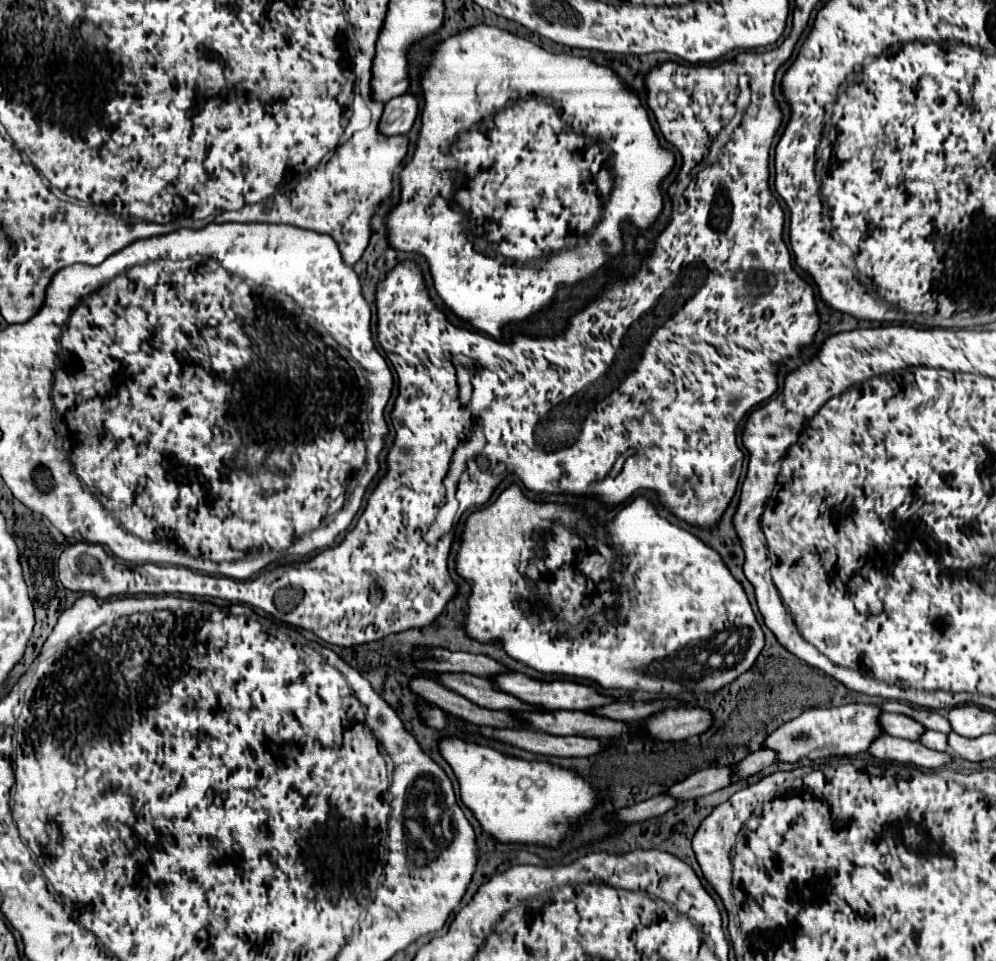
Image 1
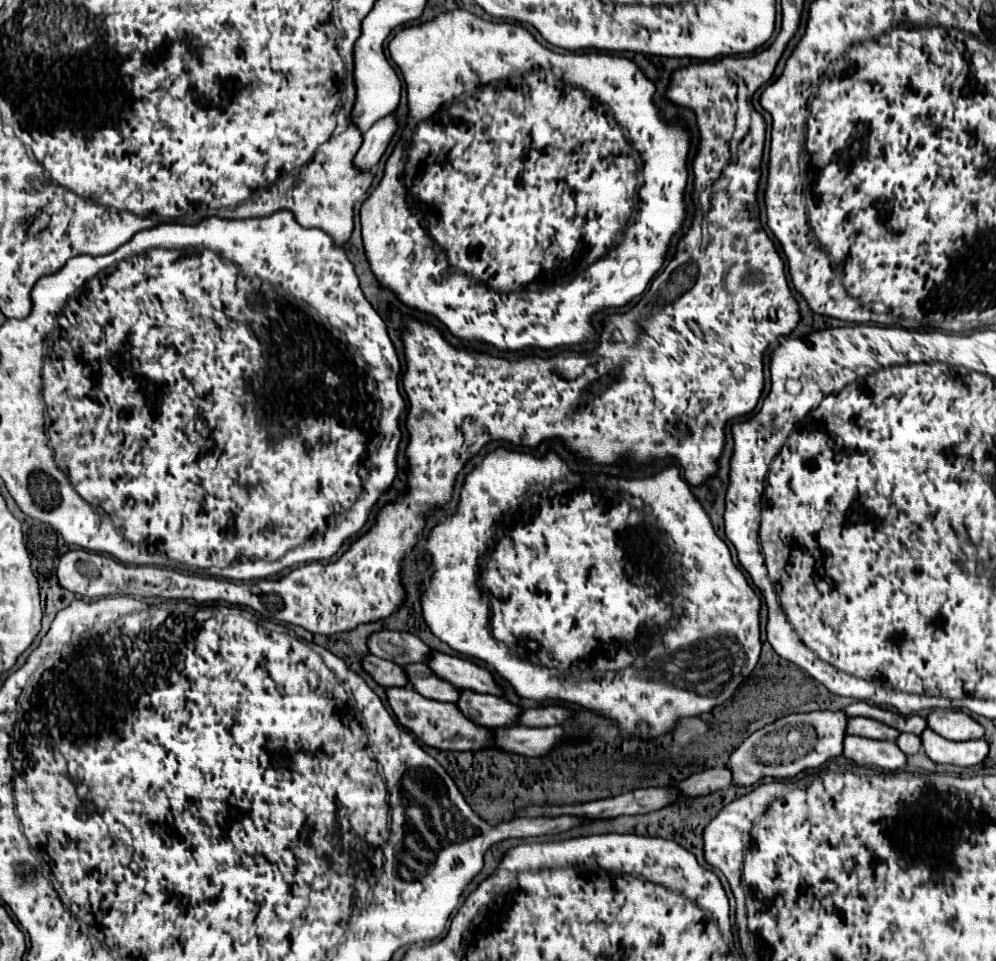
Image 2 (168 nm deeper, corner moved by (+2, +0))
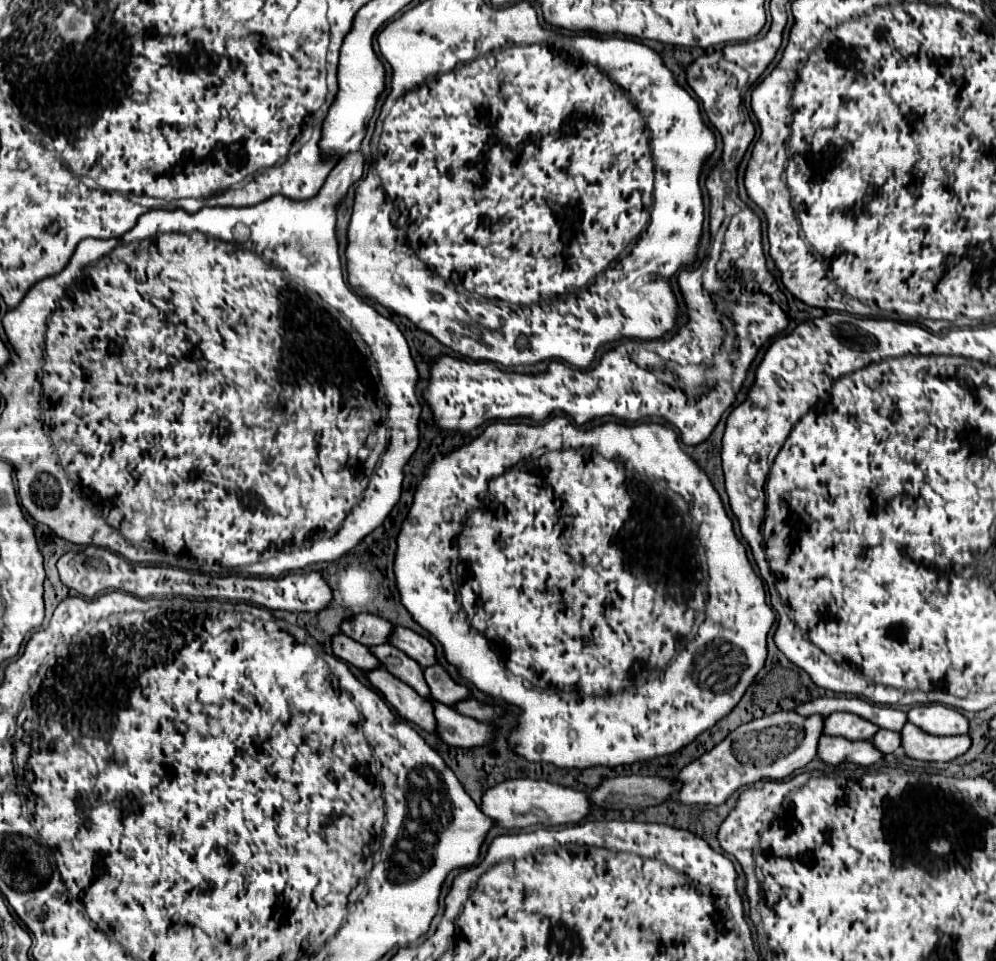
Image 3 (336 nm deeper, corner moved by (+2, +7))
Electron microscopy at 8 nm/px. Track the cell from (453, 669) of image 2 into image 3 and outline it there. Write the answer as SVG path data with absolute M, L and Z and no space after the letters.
M393 626L393 632L389 634L387 640L389 640L391 646L403 650L409 658L417 660L423 668L425 668L425 666L431 666L431 664L437 664L433 644L431 644L425 636L413 632L413 630L409 630L409 628Z

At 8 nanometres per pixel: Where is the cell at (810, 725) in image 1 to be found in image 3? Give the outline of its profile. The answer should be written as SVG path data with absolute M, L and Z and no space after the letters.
M777 712L771 716L763 716L757 720L751 720L747 724L741 724L737 730L733 730L721 744L717 744L711 752L705 752L701 758L685 766L679 776L675 778L681 782L681 790L677 790L671 800L683 806L691 804L713 804L721 806L727 802L729 796L733 796L741 786L753 786L761 780L783 780L789 774L793 774L797 768L807 766L815 754L817 754L817 740L821 736L821 716L809 716L801 718L799 714L793 712Z

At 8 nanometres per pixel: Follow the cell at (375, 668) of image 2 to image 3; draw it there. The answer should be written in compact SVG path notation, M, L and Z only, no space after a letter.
M335 634L331 638L331 648L337 658L341 658L343 662L353 664L361 670L373 670L379 666L377 658L371 656L371 650L367 646L361 646L359 642L349 640L345 634Z

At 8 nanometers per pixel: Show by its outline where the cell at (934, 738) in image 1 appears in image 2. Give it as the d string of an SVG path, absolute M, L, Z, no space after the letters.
M901 733L901 739L897 739L897 745L899 745L901 751L907 753L907 755L915 755L915 753L923 751L921 737L919 737L919 735L913 735L913 733Z

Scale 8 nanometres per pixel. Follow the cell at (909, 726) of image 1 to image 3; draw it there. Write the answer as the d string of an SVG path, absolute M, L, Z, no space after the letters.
M835 712L829 714L823 720L823 734L827 736L843 736L847 740L869 740L879 728L871 722L865 722L863 718L857 718L853 714Z

